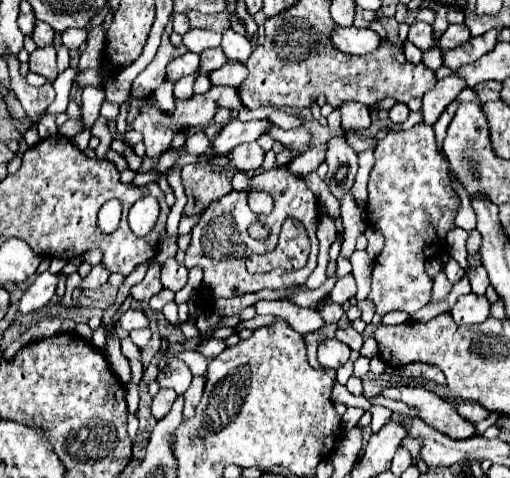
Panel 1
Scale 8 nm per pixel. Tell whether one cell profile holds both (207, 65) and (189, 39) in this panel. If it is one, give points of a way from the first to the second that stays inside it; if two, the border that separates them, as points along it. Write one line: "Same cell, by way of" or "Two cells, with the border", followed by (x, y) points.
Two cells, with the border (200, 55), (201, 52), (204, 52), (205, 50), (220, 47)

